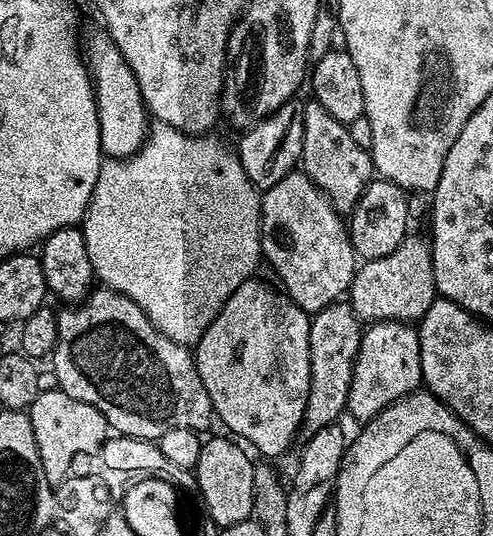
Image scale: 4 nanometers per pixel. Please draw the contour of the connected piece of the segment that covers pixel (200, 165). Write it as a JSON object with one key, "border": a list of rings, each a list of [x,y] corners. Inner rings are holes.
{"border":[[[157,123],[150,128],[145,144],[133,157],[124,159],[105,159],[101,162],[99,179],[95,183],[93,198],[89,210],[85,213],[83,222],[85,246],[87,255],[91,259],[94,278],[104,288],[114,289],[117,293],[127,295],[151,319],[151,323],[167,339],[186,347],[196,346],[199,338],[205,334],[207,327],[219,315],[223,303],[227,303],[229,296],[245,281],[254,276],[257,264],[262,264],[261,252],[261,193],[256,185],[247,179],[247,171],[243,171],[238,154],[233,153],[225,145],[220,145],[213,135],[194,135],[180,133],[175,127]]]}

